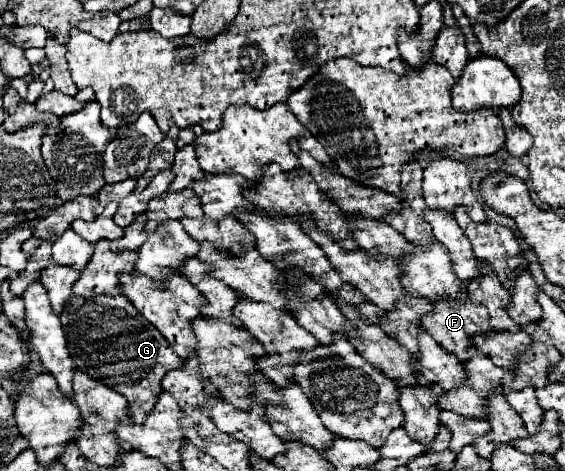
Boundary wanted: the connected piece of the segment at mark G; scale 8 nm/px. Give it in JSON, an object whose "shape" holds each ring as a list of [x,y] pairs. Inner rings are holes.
{"shape":[[[99,295],[95,299],[73,297],[69,299],[67,311],[61,313],[61,323],[77,369],[127,397],[133,423],[143,423],[143,419],[147,419],[147,415],[155,407],[159,393],[163,391],[161,379],[165,377],[165,373],[183,367],[183,360],[171,351],[171,345],[155,327],[151,327],[147,321],[141,325],[131,323],[131,305],[129,311],[127,301],[125,307],[123,303],[119,305],[119,295]],[[129,327],[133,331],[127,331]]]}

